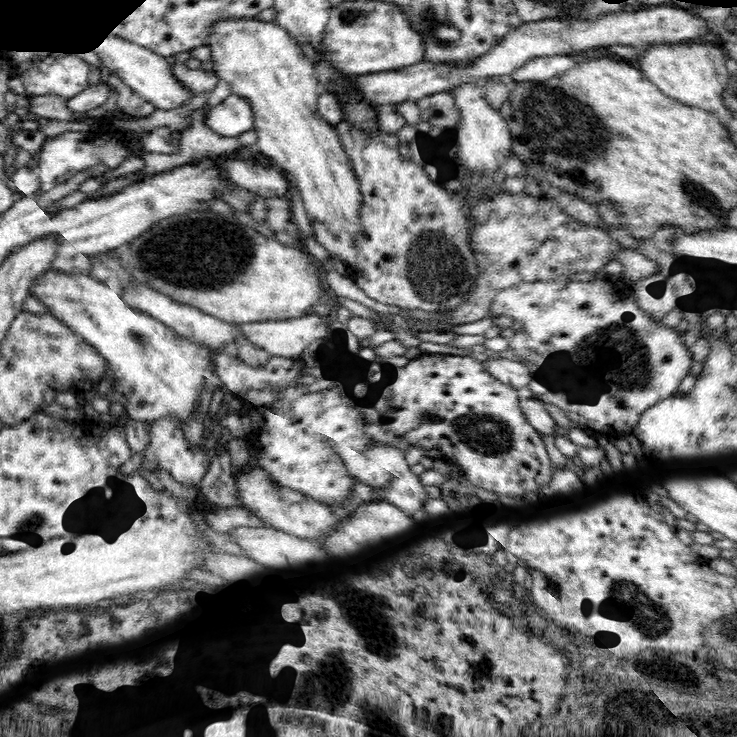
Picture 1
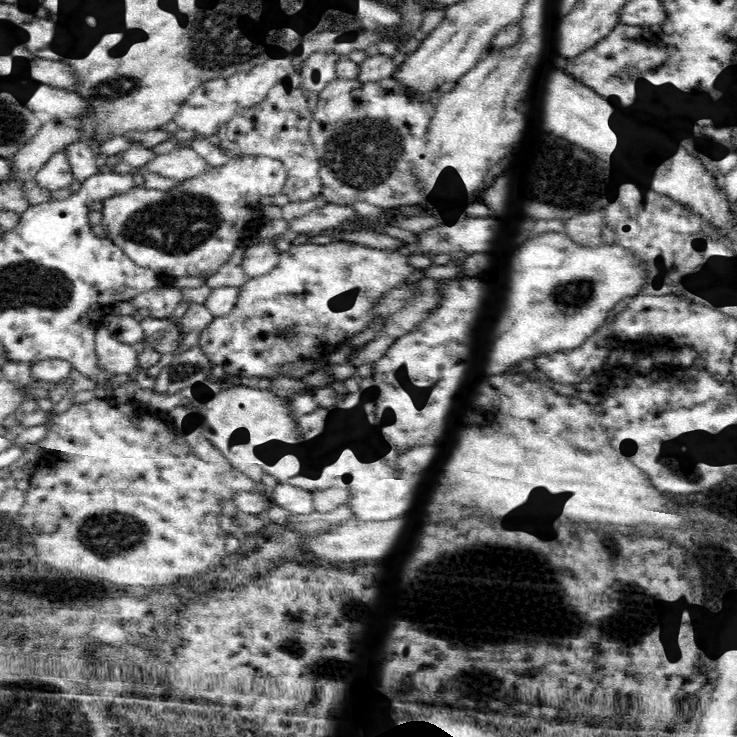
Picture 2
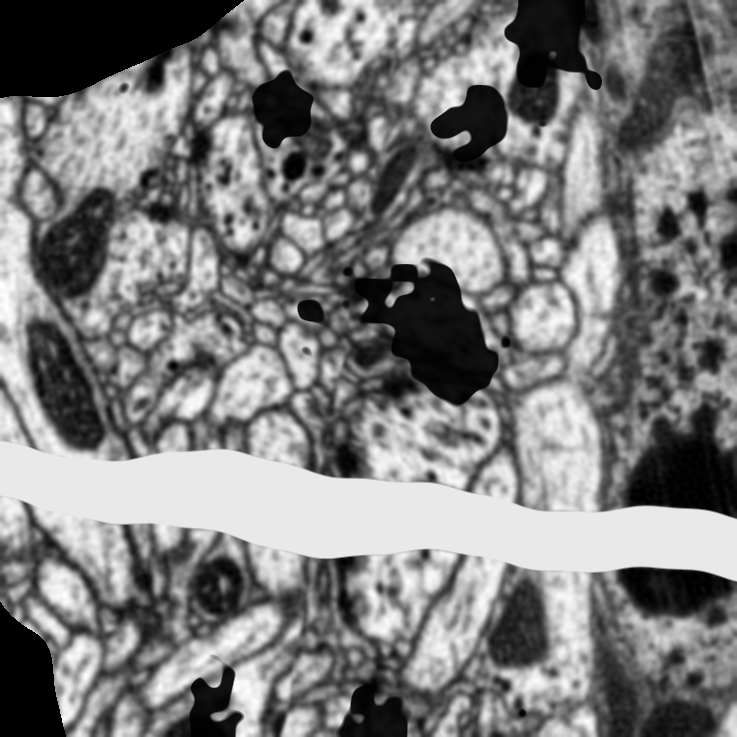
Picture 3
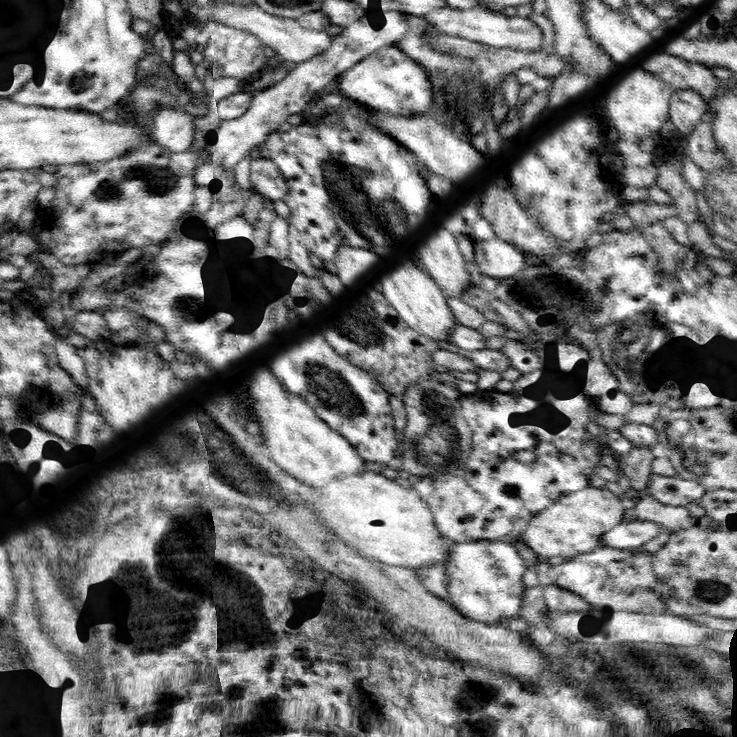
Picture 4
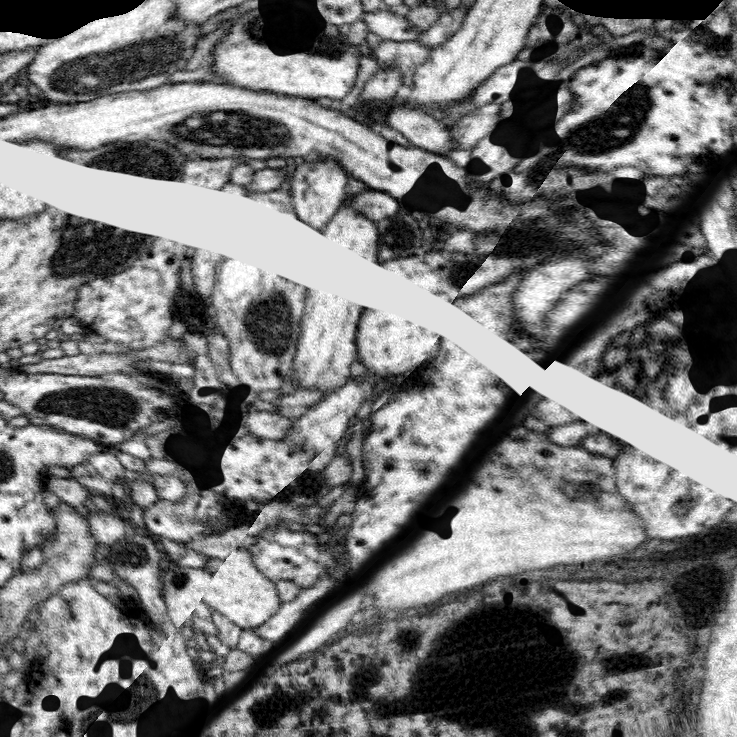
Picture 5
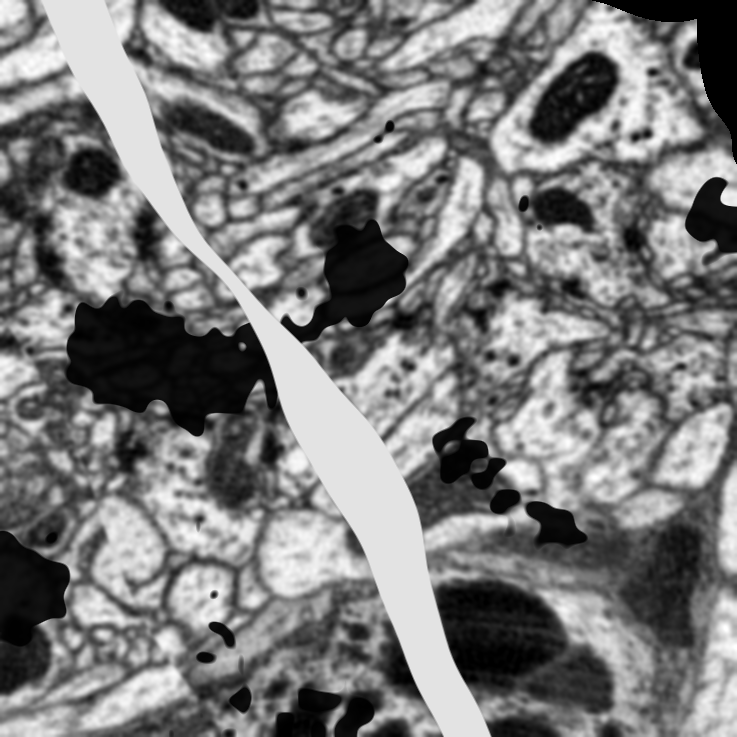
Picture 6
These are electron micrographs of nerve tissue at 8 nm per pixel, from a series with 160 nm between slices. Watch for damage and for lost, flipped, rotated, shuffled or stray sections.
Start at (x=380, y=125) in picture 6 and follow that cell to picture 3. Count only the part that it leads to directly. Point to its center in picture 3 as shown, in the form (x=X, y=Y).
(x=78, y=664)

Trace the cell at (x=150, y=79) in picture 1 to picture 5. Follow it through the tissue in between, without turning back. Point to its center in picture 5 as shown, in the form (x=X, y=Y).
(x=497, y=154)

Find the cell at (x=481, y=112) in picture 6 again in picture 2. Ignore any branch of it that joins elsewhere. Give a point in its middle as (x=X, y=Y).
(x=645, y=9)

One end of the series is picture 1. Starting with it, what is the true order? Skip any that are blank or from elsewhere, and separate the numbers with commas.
1, 2, 5, 3, 6, 4

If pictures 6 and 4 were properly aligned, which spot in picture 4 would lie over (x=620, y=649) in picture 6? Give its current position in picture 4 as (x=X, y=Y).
(x=99, y=564)

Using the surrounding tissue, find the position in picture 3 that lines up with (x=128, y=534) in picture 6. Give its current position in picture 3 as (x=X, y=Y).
(x=455, y=239)

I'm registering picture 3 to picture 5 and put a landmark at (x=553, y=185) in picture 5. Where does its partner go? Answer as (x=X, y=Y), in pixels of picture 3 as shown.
(x=235, y=697)

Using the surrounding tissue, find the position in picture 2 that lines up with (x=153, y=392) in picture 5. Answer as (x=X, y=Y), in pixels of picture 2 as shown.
(x=220, y=215)

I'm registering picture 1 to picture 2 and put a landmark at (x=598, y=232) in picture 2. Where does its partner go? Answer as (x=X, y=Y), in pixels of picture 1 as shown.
(x=163, y=307)

